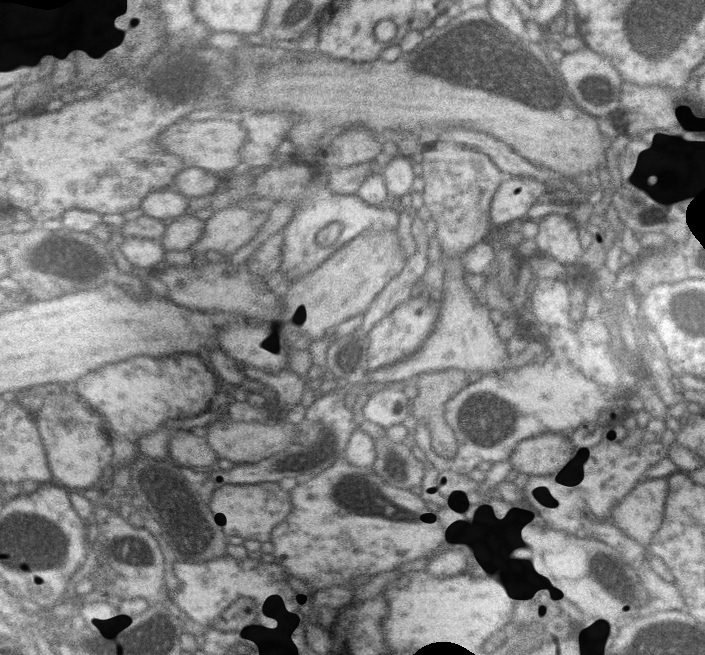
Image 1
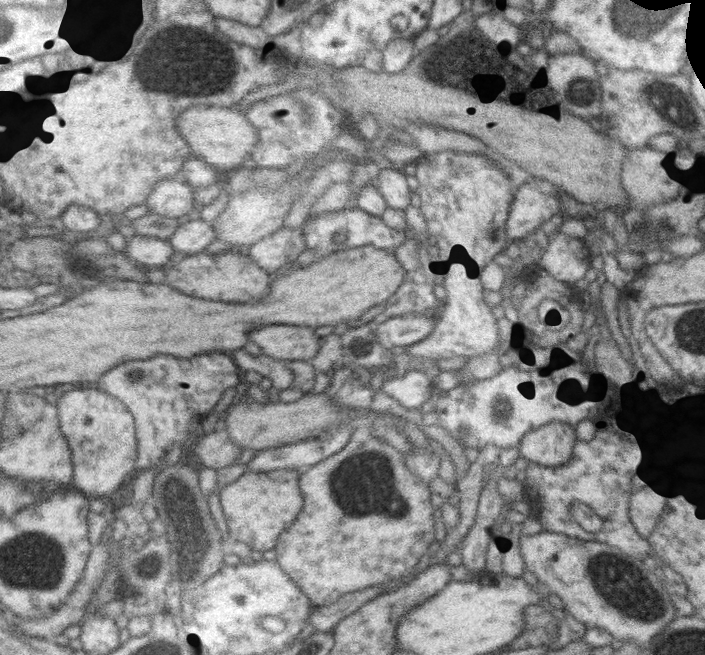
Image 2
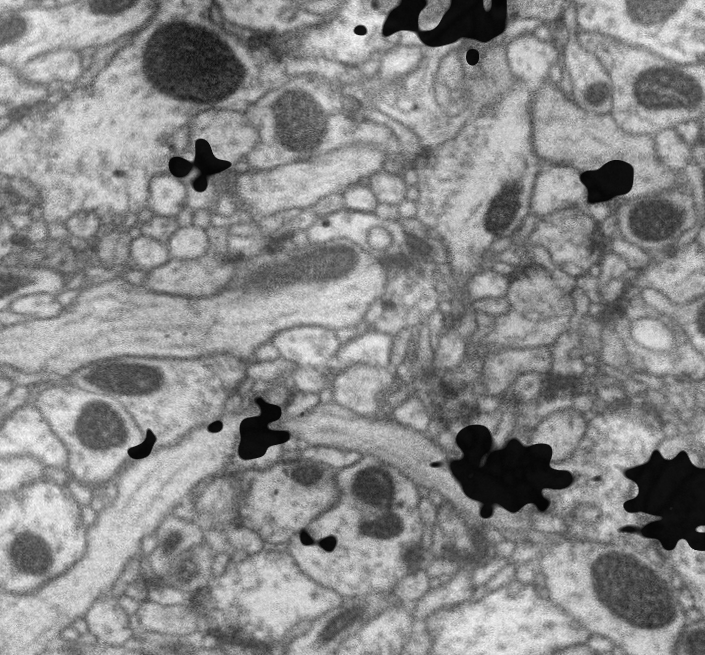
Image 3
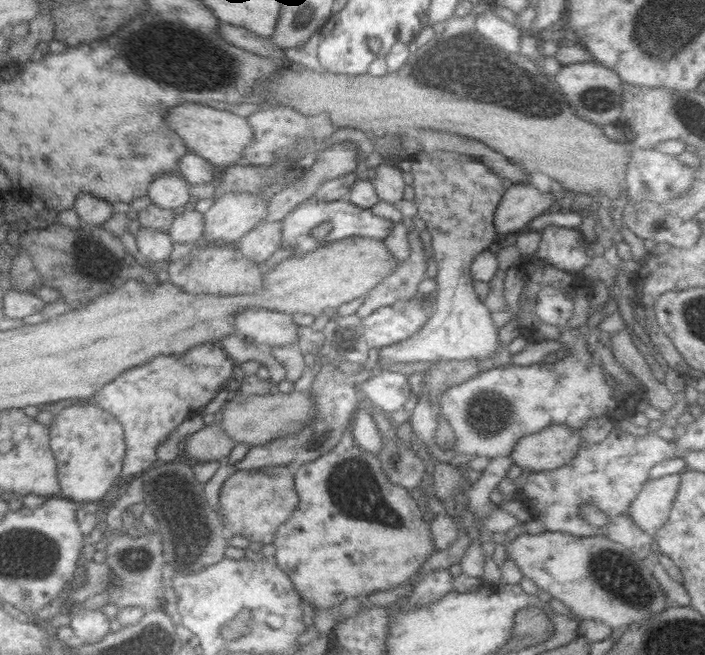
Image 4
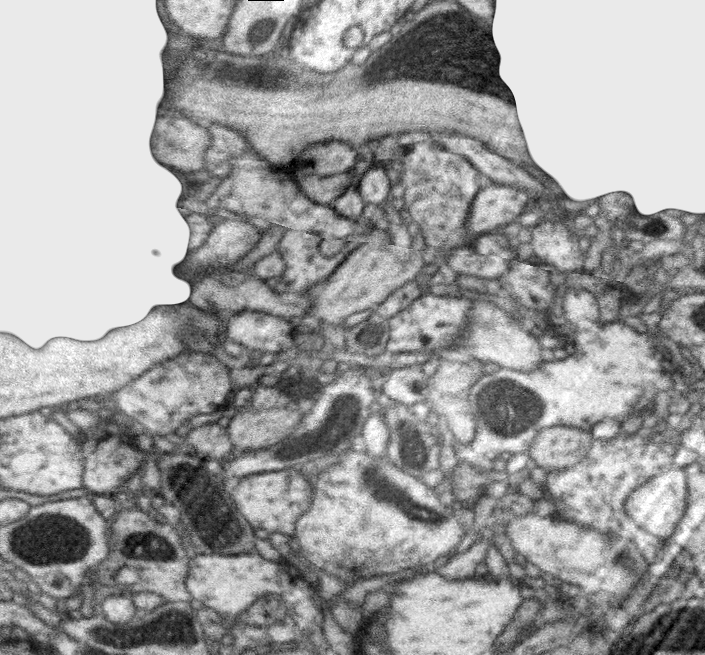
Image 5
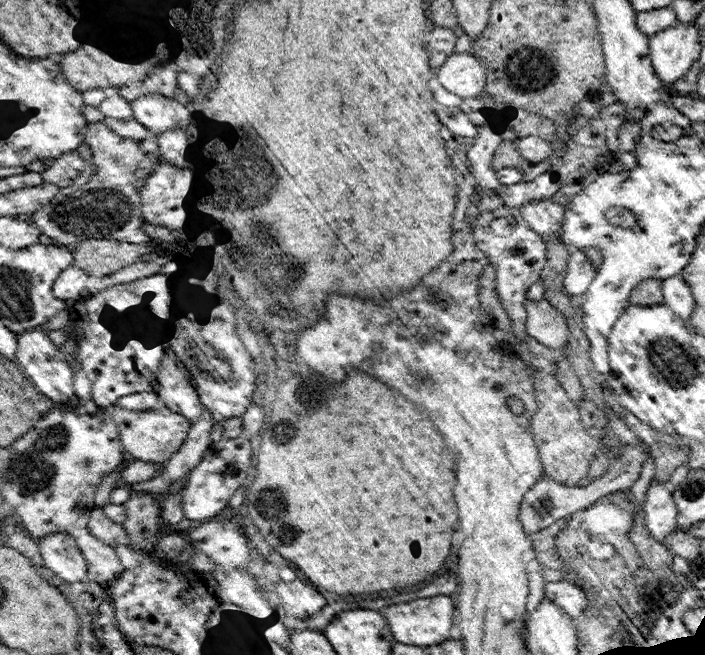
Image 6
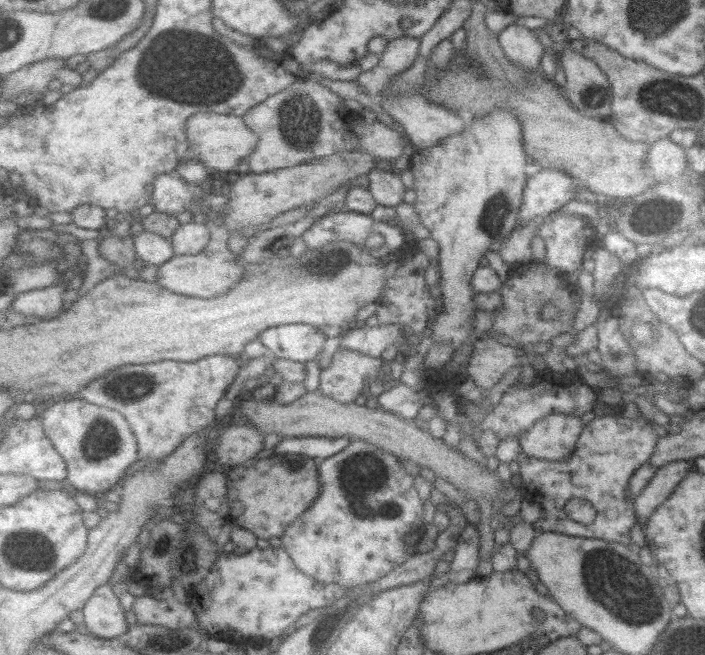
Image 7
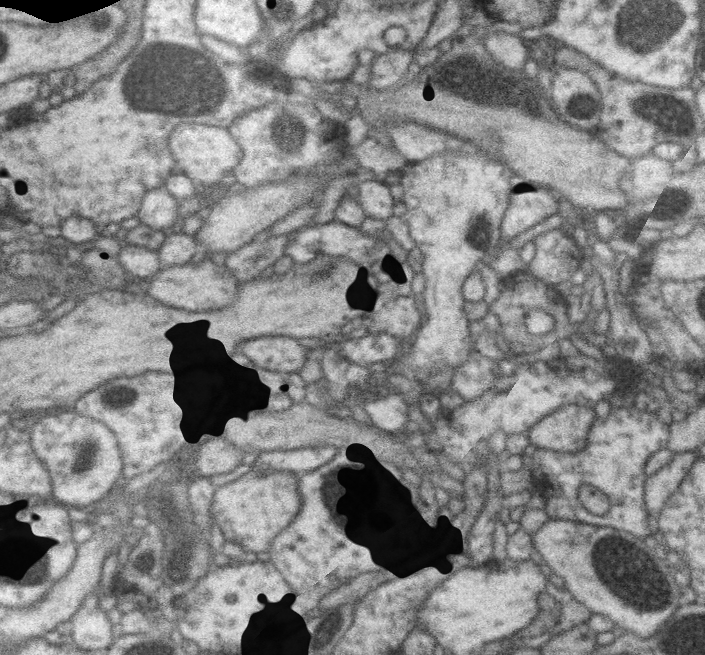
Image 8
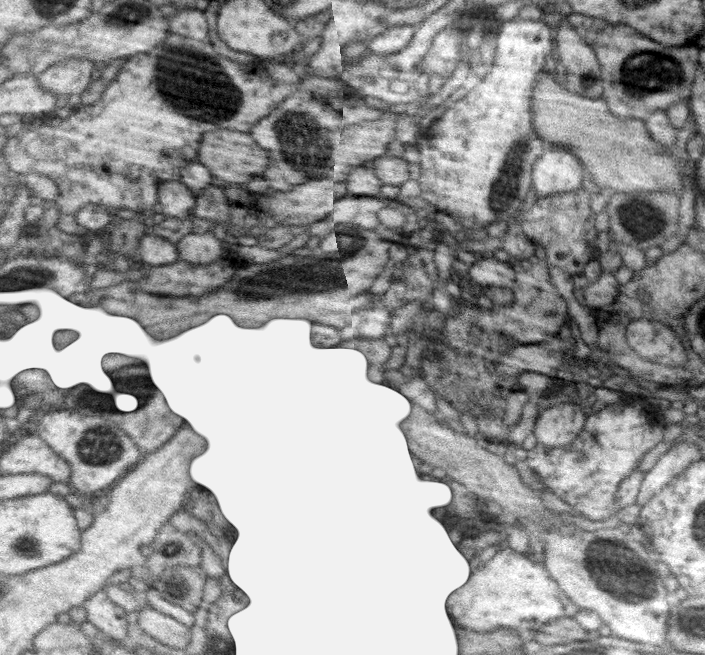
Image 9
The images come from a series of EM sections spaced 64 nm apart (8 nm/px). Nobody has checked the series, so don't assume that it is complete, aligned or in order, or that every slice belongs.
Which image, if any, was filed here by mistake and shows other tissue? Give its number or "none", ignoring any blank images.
6

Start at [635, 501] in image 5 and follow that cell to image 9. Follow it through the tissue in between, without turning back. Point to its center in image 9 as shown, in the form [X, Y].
[673, 463]

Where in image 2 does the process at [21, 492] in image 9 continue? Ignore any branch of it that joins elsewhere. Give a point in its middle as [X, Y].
[7, 498]

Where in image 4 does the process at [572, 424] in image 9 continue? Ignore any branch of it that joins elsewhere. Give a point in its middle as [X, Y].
[554, 447]

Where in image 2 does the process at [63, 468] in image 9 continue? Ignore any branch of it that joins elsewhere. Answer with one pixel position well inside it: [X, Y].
[33, 443]

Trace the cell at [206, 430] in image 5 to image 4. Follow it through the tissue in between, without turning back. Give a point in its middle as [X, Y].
[210, 445]

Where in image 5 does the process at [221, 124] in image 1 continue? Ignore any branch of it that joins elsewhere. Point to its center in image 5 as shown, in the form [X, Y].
[177, 142]

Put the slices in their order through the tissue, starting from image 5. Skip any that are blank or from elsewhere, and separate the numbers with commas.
5, 1, 4, 2, 8, 7, 3, 9

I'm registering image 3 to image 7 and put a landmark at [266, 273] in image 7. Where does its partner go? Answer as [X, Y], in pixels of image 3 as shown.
[268, 273]

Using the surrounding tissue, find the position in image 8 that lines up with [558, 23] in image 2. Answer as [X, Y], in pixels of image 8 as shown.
[562, 37]

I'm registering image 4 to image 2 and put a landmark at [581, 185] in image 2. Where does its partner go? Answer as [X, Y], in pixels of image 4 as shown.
[584, 181]

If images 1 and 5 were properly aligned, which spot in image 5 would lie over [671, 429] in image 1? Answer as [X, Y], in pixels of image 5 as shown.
[692, 420]

